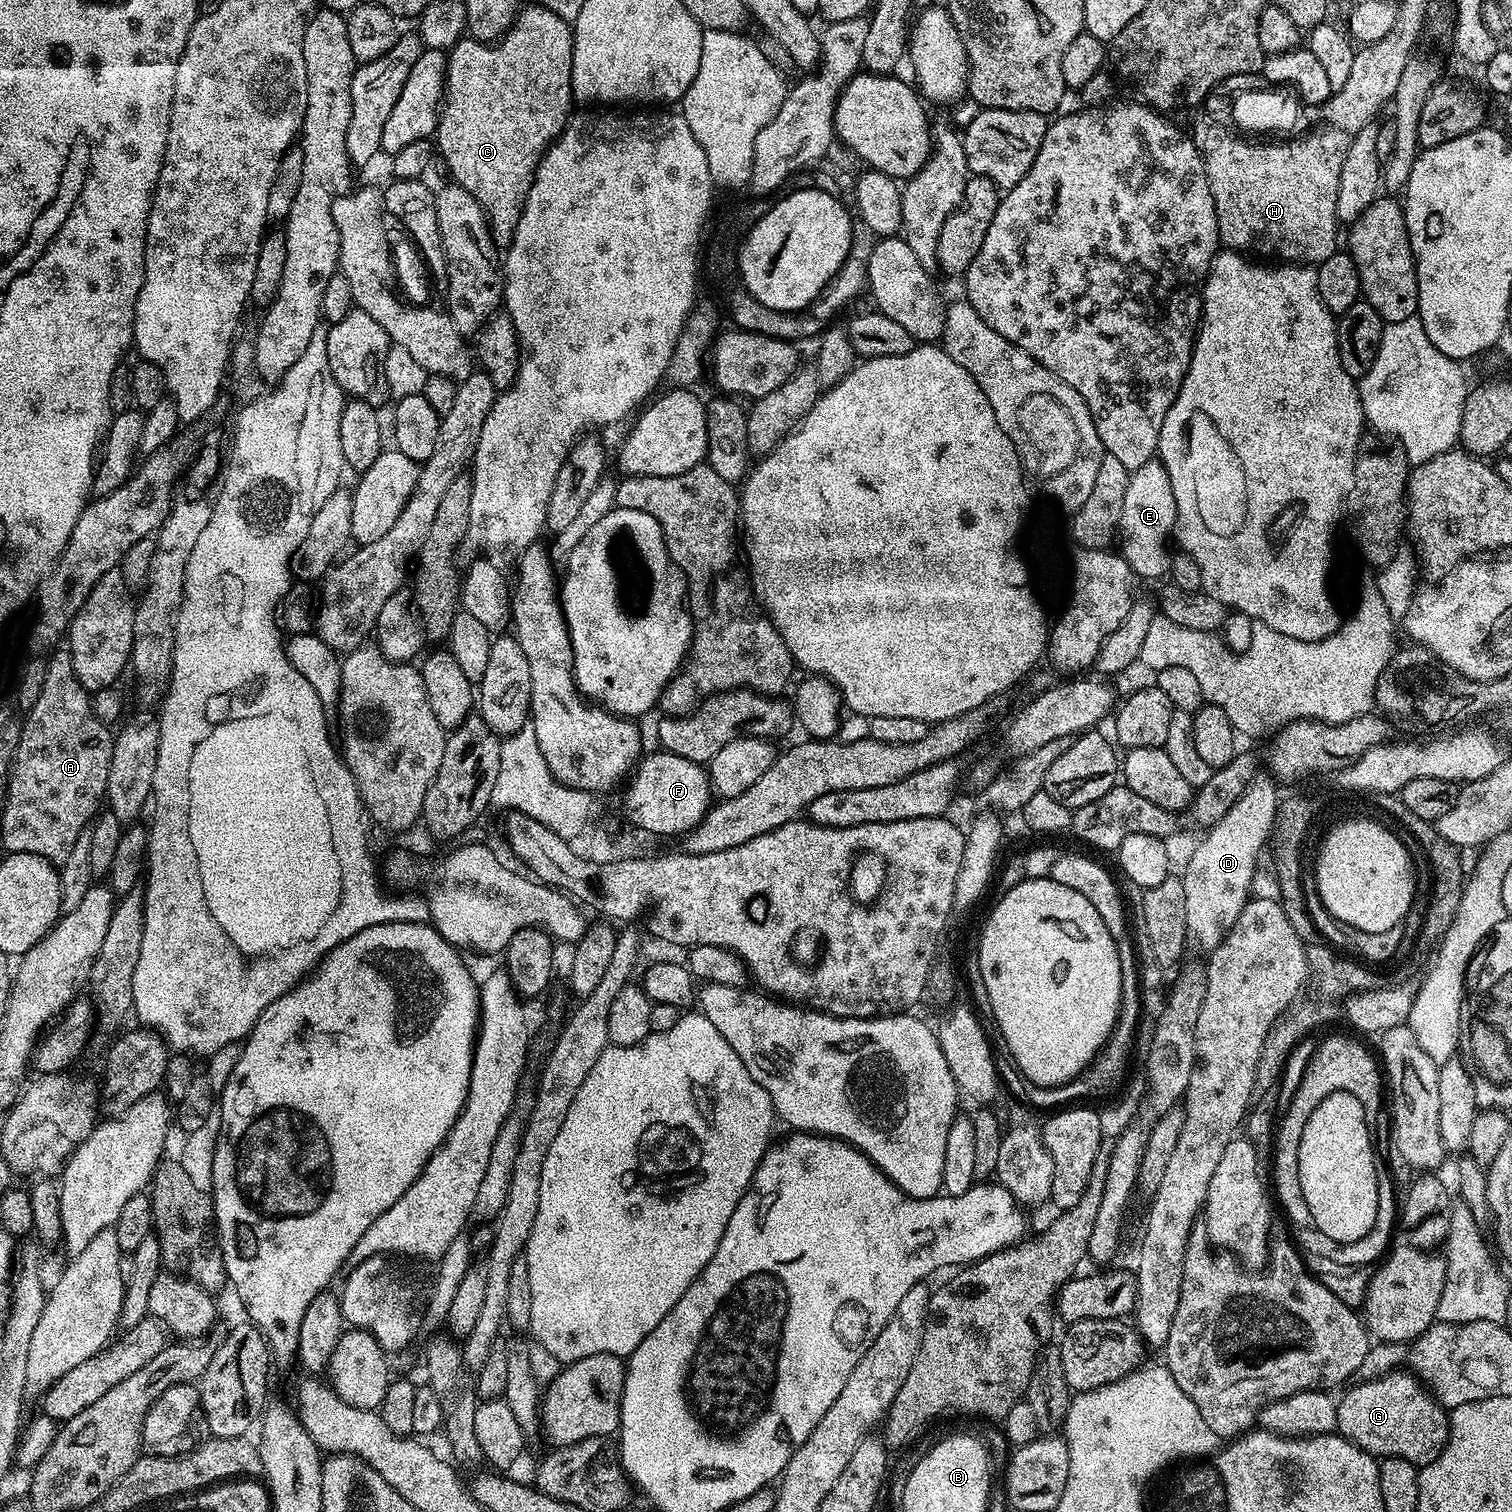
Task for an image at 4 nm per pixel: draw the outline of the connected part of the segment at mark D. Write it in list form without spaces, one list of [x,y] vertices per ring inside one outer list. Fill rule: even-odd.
[[[1271,775],[1253,776],[1246,790],[1242,790],[1238,802],[1234,802],[1223,818],[1203,833],[1204,841],[1193,850],[1188,865],[1182,871],[1188,938],[1204,954],[1210,954],[1222,943],[1250,899],[1248,891],[1256,876],[1256,859],[1260,856],[1260,847],[1269,843],[1272,830],[1276,827],[1276,787],[1277,781]]]

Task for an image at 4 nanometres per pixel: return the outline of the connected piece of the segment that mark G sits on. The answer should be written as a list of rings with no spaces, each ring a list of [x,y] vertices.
[[[1397,1370],[1381,1380],[1355,1383],[1348,1390],[1336,1402],[1336,1432],[1349,1442],[1377,1458],[1406,1458],[1406,1462],[1417,1466],[1434,1462],[1442,1454],[1448,1441],[1449,1413],[1411,1371]]]

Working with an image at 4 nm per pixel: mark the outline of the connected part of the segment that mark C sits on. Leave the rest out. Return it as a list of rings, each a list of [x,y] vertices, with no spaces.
[[[532,2],[529,8],[521,7],[516,14],[516,21],[512,27],[500,37],[498,42],[485,42],[471,38],[461,38],[447,53],[448,65],[446,66],[446,78],[444,79],[444,98],[440,106],[440,121],[436,123],[434,133],[434,148],[444,159],[448,172],[453,181],[464,187],[467,192],[482,206],[484,217],[488,220],[488,229],[492,231],[492,240],[497,249],[507,250],[512,244],[514,230],[518,230],[518,218],[522,218],[524,203],[528,197],[528,191],[532,180],[536,177],[536,167],[548,150],[548,145],[564,131],[568,125],[568,117],[573,115],[574,97],[572,94],[572,33],[573,25],[567,20],[558,18],[550,10],[546,10],[539,2]]]

